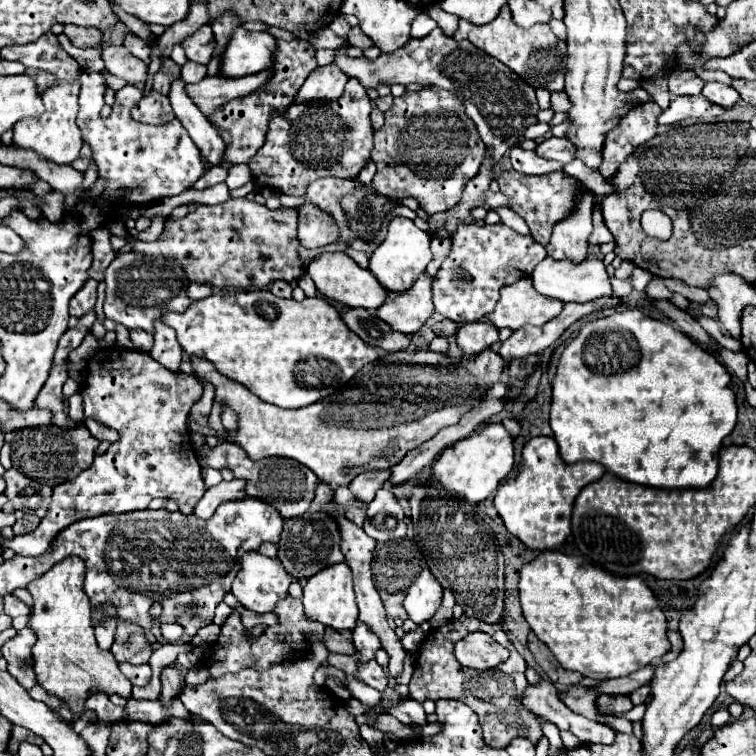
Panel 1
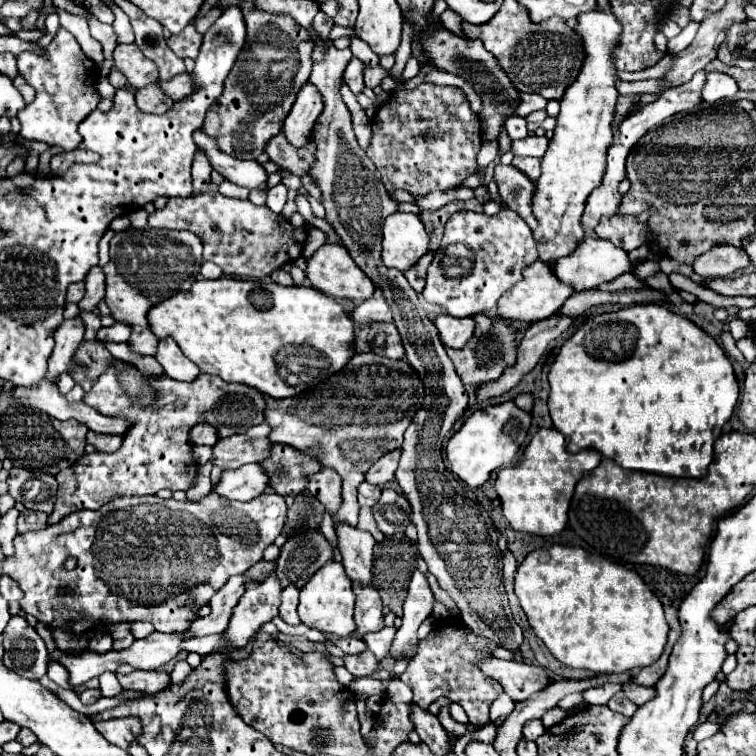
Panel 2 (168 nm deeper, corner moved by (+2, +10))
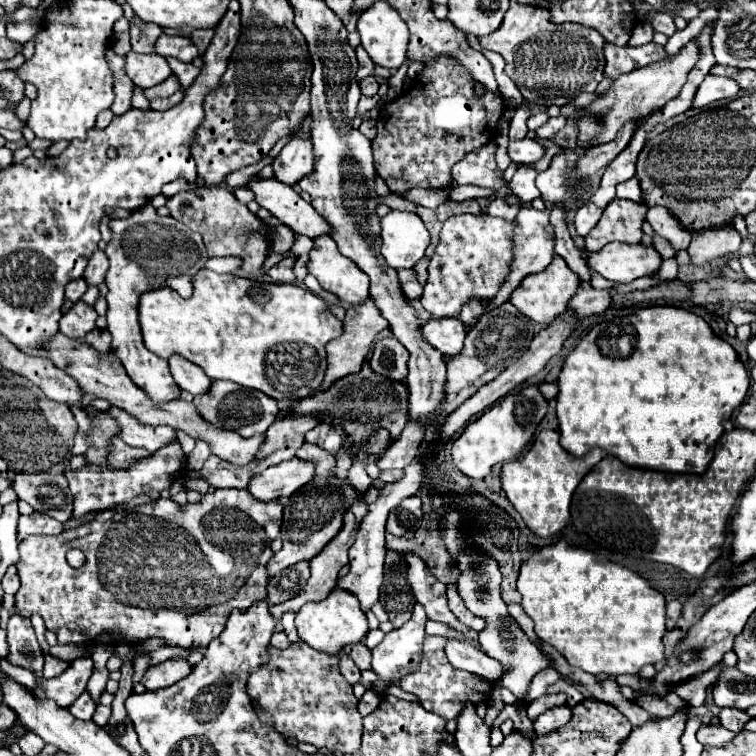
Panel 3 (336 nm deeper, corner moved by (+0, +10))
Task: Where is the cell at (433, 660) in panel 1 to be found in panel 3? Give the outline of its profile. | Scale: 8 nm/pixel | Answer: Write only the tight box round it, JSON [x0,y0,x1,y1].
[401,635,491,721]

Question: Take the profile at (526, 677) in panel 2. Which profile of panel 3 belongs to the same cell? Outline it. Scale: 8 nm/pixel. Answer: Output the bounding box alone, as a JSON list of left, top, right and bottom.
[447,639,503,681]

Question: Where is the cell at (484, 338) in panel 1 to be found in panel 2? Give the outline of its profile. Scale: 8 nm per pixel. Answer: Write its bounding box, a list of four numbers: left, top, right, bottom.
[435,315,475,349]

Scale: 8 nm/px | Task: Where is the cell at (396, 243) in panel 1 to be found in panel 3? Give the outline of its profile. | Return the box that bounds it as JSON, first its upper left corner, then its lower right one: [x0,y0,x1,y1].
[381,211,429,269]

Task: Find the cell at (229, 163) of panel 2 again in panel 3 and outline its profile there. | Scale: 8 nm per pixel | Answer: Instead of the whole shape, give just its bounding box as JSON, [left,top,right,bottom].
[249,177,333,239]

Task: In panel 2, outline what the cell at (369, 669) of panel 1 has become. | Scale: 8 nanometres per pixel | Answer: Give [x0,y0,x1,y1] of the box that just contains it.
[343,649,379,677]

